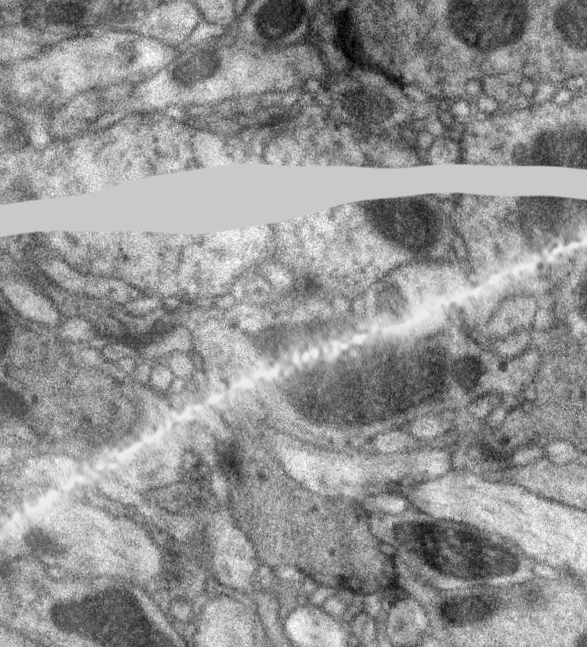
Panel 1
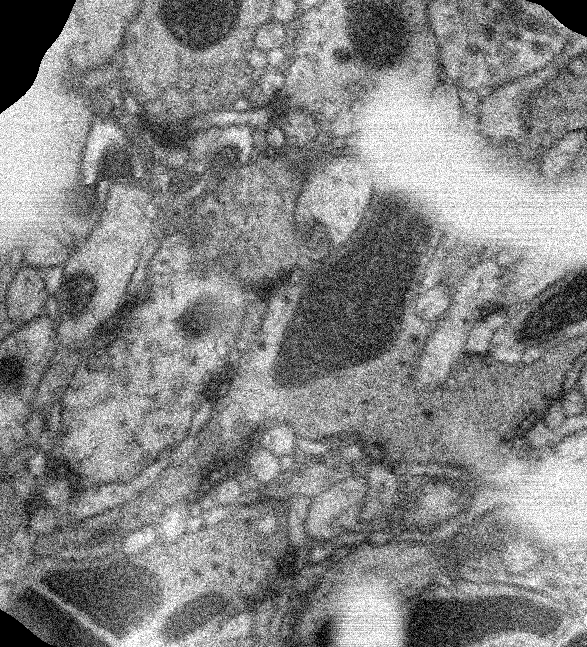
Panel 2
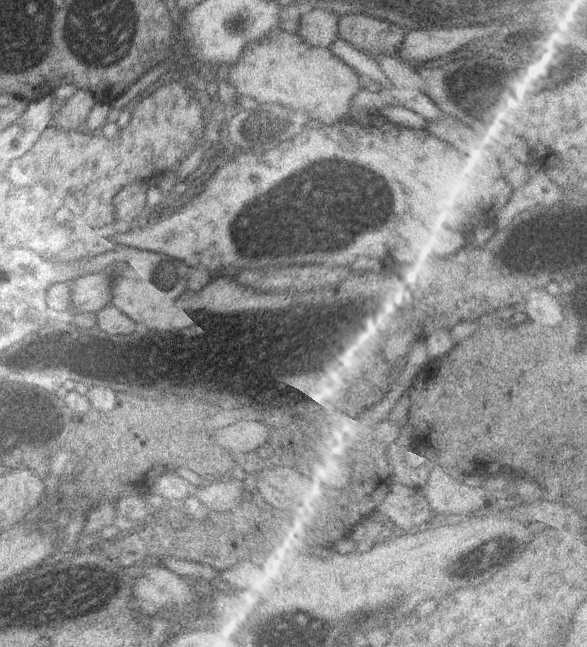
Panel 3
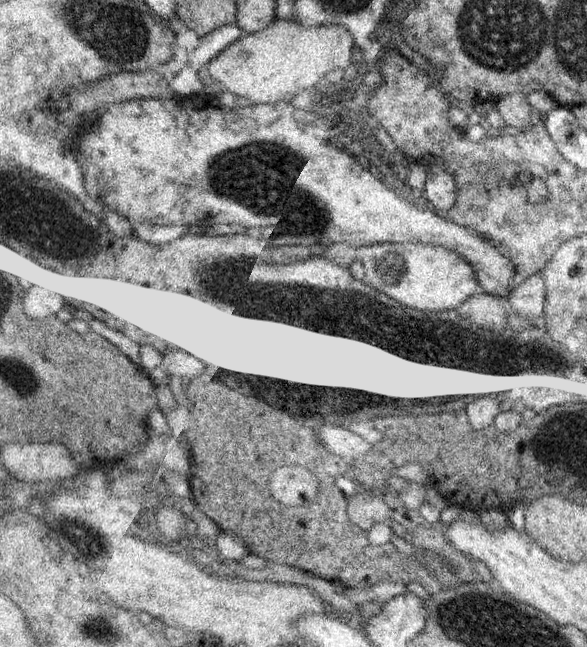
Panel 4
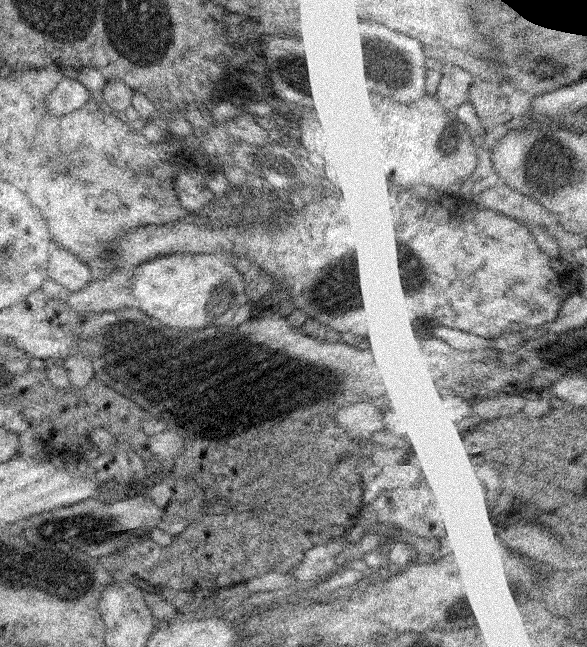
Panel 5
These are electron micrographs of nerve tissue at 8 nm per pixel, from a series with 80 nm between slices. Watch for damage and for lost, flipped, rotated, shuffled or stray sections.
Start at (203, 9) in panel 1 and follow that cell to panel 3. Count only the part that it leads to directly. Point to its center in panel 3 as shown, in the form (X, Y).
(317, 28)

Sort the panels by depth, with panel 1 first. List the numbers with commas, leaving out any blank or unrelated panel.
1, 2, 5, 4, 3

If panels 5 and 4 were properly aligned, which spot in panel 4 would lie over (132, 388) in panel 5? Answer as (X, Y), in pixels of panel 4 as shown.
(418, 409)

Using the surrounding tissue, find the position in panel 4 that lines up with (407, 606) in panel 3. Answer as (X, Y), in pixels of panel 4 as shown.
(166, 628)

